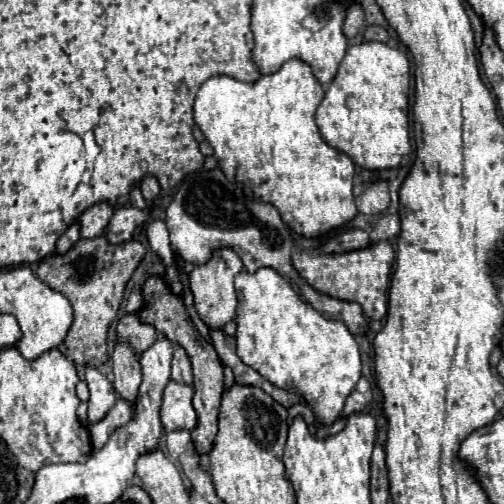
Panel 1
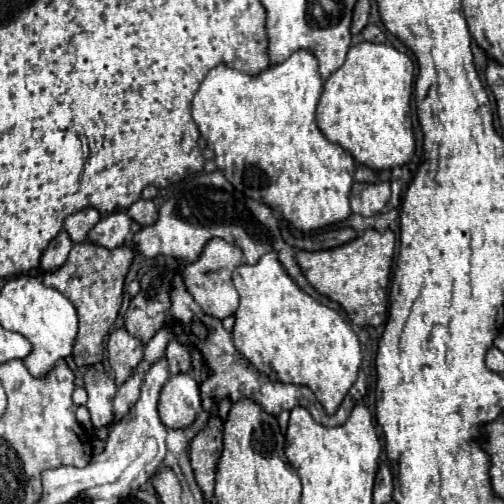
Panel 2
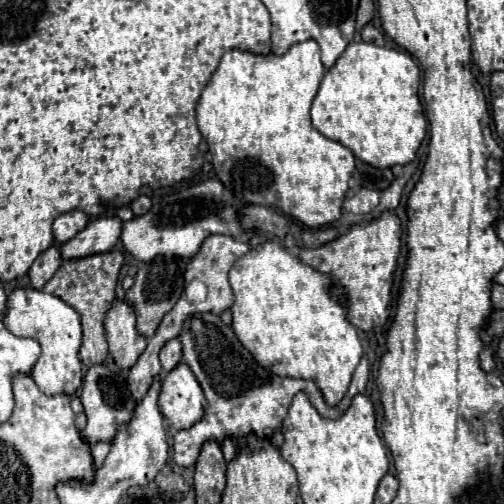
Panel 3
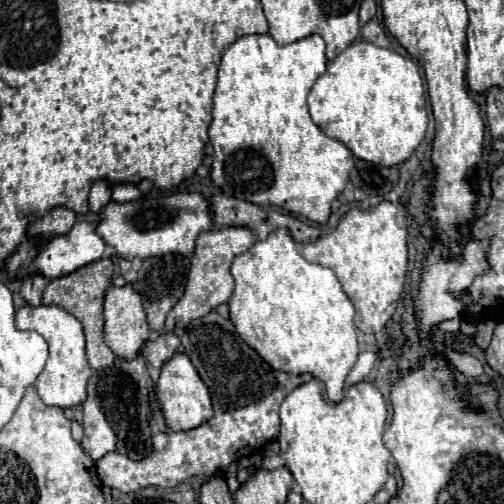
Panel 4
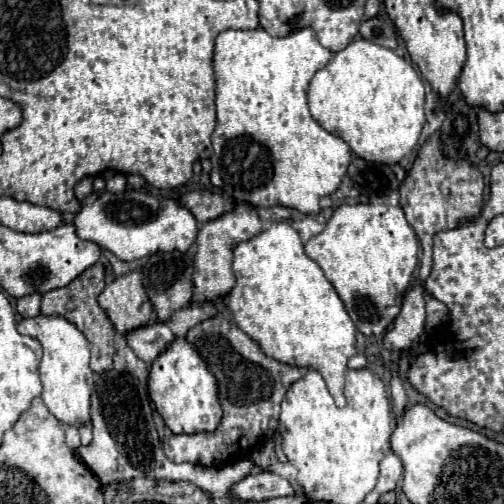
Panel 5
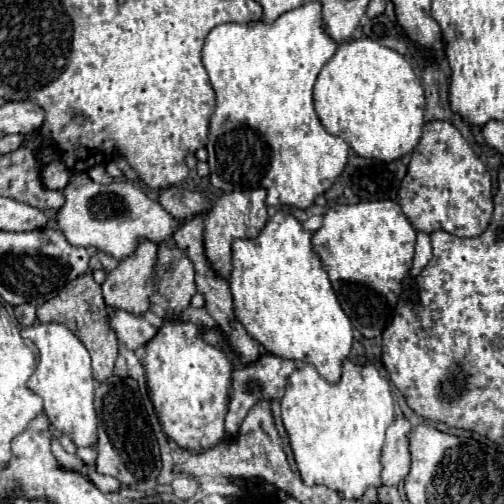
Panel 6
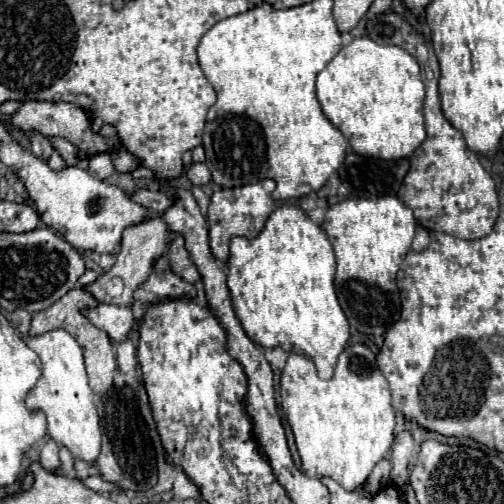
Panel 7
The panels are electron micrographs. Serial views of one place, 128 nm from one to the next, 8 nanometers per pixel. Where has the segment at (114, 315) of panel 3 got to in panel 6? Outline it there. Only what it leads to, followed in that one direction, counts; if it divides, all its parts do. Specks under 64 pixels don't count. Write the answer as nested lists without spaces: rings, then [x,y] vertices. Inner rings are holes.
[[[142,240],[140,248],[132,256],[124,258],[120,262],[120,266],[108,274],[106,282],[102,284],[104,302],[106,302],[108,308],[126,310],[126,312],[136,314],[136,316],[142,316],[142,314],[148,312],[148,308],[150,308],[150,296],[154,294],[152,268],[154,268],[154,262],[156,262],[156,250],[158,250],[156,244],[152,244],[150,240]]]

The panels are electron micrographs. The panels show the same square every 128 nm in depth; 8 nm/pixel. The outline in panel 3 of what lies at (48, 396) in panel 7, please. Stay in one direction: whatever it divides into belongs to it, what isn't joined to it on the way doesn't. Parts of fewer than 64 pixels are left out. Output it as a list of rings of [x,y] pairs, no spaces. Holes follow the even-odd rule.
[[[14,288],[8,296],[6,308],[8,310],[4,316],[4,326],[14,336],[34,338],[42,348],[40,358],[30,372],[38,388],[48,396],[60,392],[74,394],[76,388],[82,384],[82,364],[78,358],[78,350],[82,344],[82,328],[78,312],[58,296],[34,288]]]

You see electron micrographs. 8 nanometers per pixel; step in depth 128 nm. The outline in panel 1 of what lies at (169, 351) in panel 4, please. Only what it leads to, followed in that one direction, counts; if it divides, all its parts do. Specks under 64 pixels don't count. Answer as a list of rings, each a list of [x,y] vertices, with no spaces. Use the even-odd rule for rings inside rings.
[[[178,344],[174,346],[174,358],[172,358],[172,380],[176,380],[176,382],[184,382],[184,384],[192,386],[192,368],[190,368],[190,360],[188,360],[184,348],[180,348]]]

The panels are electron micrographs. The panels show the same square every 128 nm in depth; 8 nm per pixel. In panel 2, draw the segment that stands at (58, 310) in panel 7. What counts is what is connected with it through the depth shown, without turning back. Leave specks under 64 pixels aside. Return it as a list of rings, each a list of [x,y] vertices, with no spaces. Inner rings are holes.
[[[80,242],[72,246],[68,260],[60,268],[56,268],[54,272],[42,274],[42,282],[62,292],[74,304],[78,312],[80,328],[72,348],[72,358],[76,366],[92,366],[96,362],[102,362],[104,340],[112,324],[116,322],[116,316],[122,304],[122,294],[124,294],[124,278],[130,270],[132,260],[134,260],[134,250],[130,246],[108,250],[94,242]]]

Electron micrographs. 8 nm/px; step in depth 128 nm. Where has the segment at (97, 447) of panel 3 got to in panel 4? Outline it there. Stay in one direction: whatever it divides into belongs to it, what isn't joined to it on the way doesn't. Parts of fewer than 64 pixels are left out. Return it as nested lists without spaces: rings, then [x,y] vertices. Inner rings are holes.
[[[210,312],[198,320],[192,320],[186,326],[184,338],[184,354],[190,358],[210,390],[214,416],[188,432],[160,432],[152,436],[152,452],[142,460],[130,460],[120,452],[104,454],[96,462],[98,476],[104,486],[108,484],[108,488],[118,488],[120,492],[136,492],[150,484],[174,488],[190,476],[212,476],[218,470],[226,470],[232,460],[256,454],[278,436],[278,410],[282,400],[294,388],[312,380],[310,374],[290,374],[288,388],[288,374],[278,370],[274,370],[272,380],[270,364],[266,364],[248,344],[244,348],[234,324],[218,316],[218,312]]]

